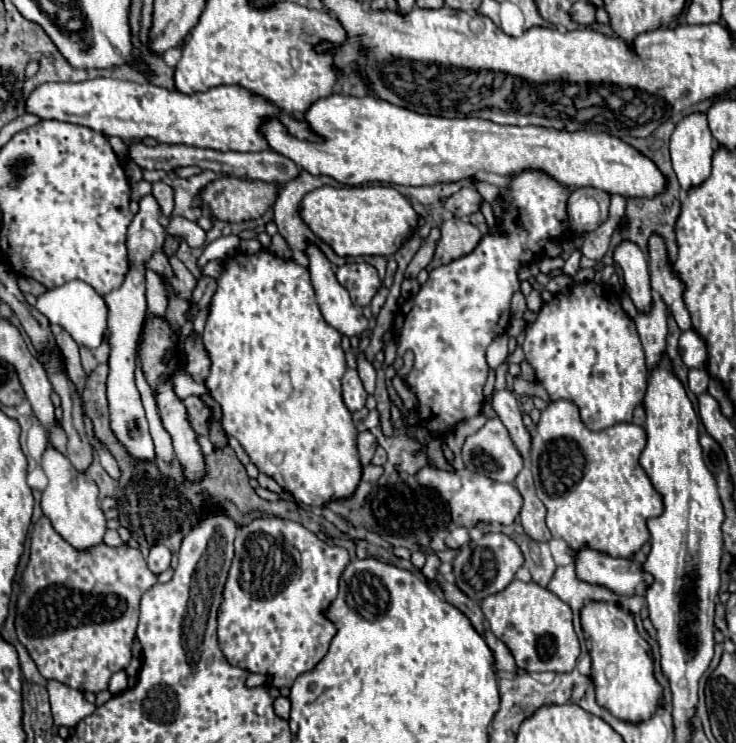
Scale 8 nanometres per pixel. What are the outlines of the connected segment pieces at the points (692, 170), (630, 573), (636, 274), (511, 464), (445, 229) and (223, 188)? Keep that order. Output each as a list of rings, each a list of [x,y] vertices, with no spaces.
[[[689,113],[679,119],[671,135],[671,161],[685,191],[709,177],[713,149],[715,139],[705,113]]]
[[[587,547],[579,551],[575,567],[581,581],[605,585],[619,595],[635,595],[651,583],[649,575],[645,575],[645,571],[641,571],[639,563],[633,559],[615,559],[597,551],[589,551]]]
[[[621,243],[615,249],[613,259],[623,271],[625,291],[635,303],[639,313],[651,311],[651,275],[649,275],[649,259],[635,243]]]
[[[491,417],[487,419],[487,423],[473,435],[469,435],[465,439],[463,445],[465,453],[461,453],[461,459],[465,463],[465,467],[469,471],[475,471],[479,475],[485,475],[489,479],[497,479],[503,483],[513,483],[513,479],[517,477],[517,471],[521,471],[523,467],[523,457],[517,451],[515,443],[511,441],[511,435],[507,431],[507,427],[503,425],[503,421],[499,417]]]
[[[461,219],[443,221],[439,229],[441,229],[441,239],[437,241],[437,249],[431,263],[427,265],[427,271],[433,271],[435,267],[447,265],[453,259],[459,259],[461,255],[471,253],[481,239],[481,231],[469,221],[463,223]]]
[[[219,177],[199,191],[199,199],[209,207],[211,215],[227,223],[259,219],[273,205],[275,197],[277,197],[277,189],[271,187],[269,183],[249,181],[249,179],[239,179],[239,177]]]

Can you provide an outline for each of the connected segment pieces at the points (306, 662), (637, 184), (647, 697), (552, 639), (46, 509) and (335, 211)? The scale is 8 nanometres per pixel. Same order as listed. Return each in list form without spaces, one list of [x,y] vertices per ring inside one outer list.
[[[261,517],[241,527],[235,539],[235,557],[223,589],[223,601],[217,613],[217,637],[225,659],[249,673],[267,677],[269,687],[291,687],[293,681],[317,667],[327,655],[329,643],[337,633],[335,623],[325,615],[337,597],[339,577],[349,563],[345,547],[329,547],[301,523],[279,517]]]
[[[329,95],[311,103],[311,107],[299,115],[297,119],[305,121],[309,129],[319,135],[323,141],[303,141],[293,137],[281,119],[267,117],[261,121],[261,135],[269,143],[269,147],[311,175],[327,175],[343,185],[363,185],[363,183],[391,183],[391,185],[433,185],[445,181],[469,179],[479,169],[493,171],[497,175],[509,177],[525,169],[539,169],[559,183],[567,187],[597,187],[603,191],[621,193],[625,197],[633,195],[657,195],[657,191],[665,189],[665,179],[657,171],[651,159],[645,159],[631,145],[621,139],[605,133],[591,131],[553,131],[545,127],[513,127],[513,125],[497,125],[485,119],[465,117],[465,119],[445,119],[435,115],[419,115],[415,111],[405,111],[403,107],[393,107],[381,99],[373,99],[373,95],[351,97],[351,95]]]
[[[591,601],[581,609],[581,625],[591,639],[591,661],[597,703],[605,707],[613,717],[623,721],[647,719],[657,707],[661,697],[661,685],[653,675],[653,657],[647,647],[641,645],[641,635],[635,621],[619,605],[609,605],[605,601]]]
[[[513,579],[507,589],[483,599],[481,609],[493,635],[503,641],[515,657],[517,669],[527,673],[567,673],[575,669],[575,661],[579,657],[579,639],[573,629],[573,613],[571,607],[549,589],[533,581],[523,583]]]
[[[53,447],[45,449],[41,467],[49,479],[49,483],[43,491],[41,507],[43,507],[43,513],[51,519],[55,531],[77,551],[89,551],[91,547],[101,545],[107,527],[105,527],[105,515],[99,509],[97,485],[93,481],[89,481],[89,477],[85,473],[79,473],[69,463],[69,459],[65,455],[61,455],[59,451],[55,451]]]
[[[319,187],[303,197],[301,219],[339,257],[393,255],[417,227],[417,213],[393,187]]]

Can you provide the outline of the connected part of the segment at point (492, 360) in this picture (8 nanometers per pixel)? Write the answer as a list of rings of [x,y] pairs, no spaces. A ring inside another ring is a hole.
[[[499,335],[493,339],[493,343],[487,349],[487,365],[489,369],[499,367],[507,359],[507,335]]]

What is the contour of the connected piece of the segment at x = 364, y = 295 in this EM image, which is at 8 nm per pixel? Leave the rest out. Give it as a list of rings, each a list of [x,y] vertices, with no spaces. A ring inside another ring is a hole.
[[[365,261],[359,263],[345,263],[337,269],[337,281],[349,291],[351,301],[357,307],[367,307],[381,287],[381,279],[377,269]]]

